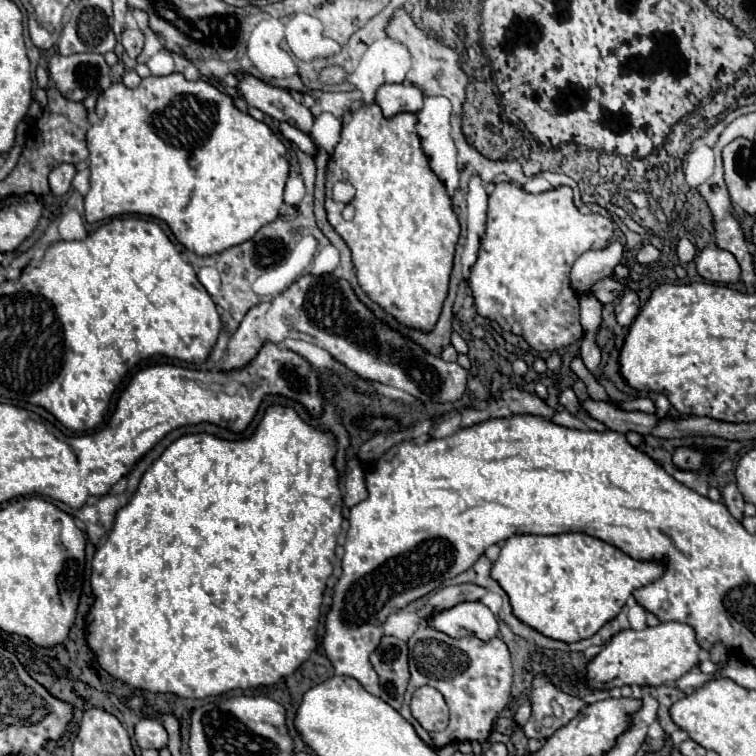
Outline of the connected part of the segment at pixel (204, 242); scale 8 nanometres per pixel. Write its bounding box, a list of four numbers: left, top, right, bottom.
[84,72,290,256]

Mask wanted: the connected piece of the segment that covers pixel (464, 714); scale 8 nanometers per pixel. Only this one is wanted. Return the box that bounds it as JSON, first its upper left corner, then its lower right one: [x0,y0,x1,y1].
[400,624,512,748]

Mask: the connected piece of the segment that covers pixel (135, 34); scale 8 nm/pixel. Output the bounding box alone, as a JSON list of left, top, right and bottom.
[122,28,144,58]

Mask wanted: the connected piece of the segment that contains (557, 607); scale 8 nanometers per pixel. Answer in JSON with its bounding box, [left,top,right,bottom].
[492,534,664,642]

